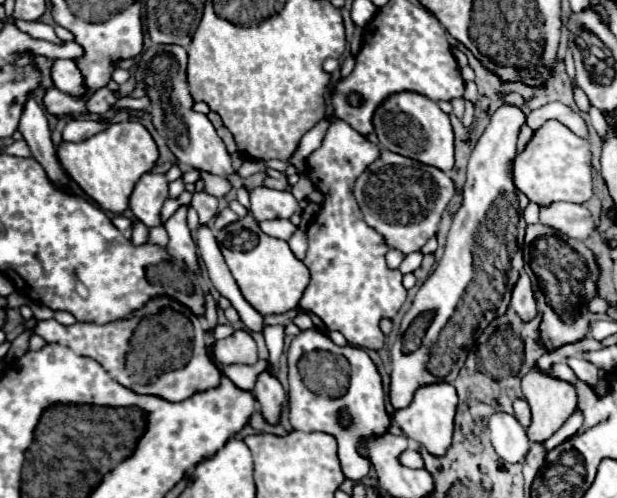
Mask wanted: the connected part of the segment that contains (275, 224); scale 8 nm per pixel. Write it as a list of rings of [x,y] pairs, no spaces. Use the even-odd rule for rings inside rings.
[[[272,219],[272,221],[262,221],[258,225],[266,235],[282,239],[282,241],[288,241],[292,237],[292,233],[296,231],[296,227],[288,219]]]

